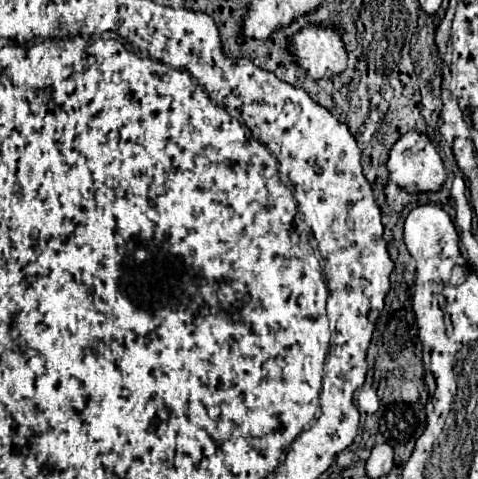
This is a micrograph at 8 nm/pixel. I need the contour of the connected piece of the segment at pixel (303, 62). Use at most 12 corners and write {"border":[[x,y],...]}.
{"border":[[305,27],[291,37],[313,79],[337,75],[347,53],[337,29]]}

